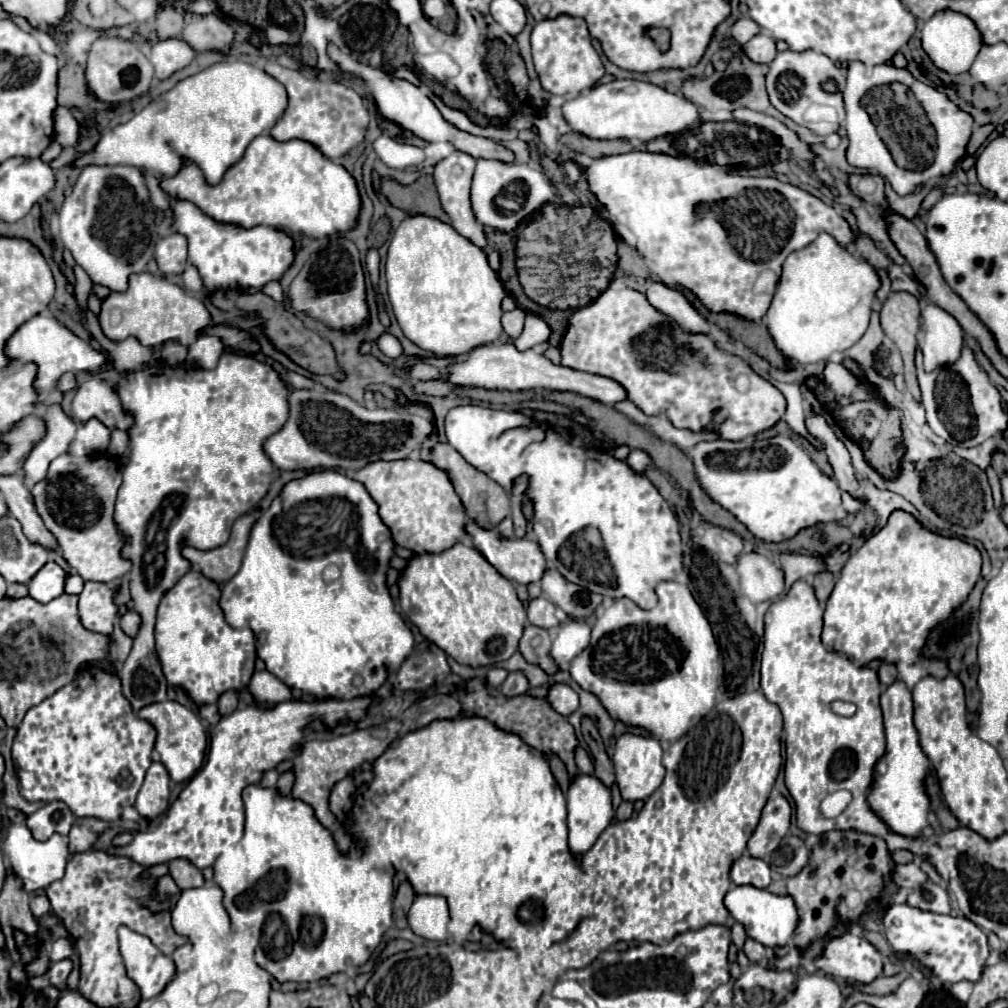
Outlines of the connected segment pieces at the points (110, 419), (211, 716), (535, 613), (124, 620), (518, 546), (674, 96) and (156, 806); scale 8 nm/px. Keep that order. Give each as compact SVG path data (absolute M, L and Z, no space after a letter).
M91 379L77 389L73 399L73 417L81 423L97 417L111 431L129 431L135 421L133 413L121 405L115 387L103 379Z
M216 704L203 705L203 707L197 707L197 711L199 711L199 716L207 720L211 725L217 724L221 719L221 715L218 711Z
M537 597L537 599L529 601L527 617L529 617L529 623L543 627L543 629L551 629L551 627L559 625L559 621L555 617L555 605L545 597Z
M129 611L121 617L121 629L129 635L129 637L135 637L139 633L139 627L141 627L141 615L137 611Z
M469 519L465 523L465 531L467 535L471 537L473 541L473 547L507 579L511 581L517 581L517 583L523 583L523 585L529 585L533 581L539 581L541 579L541 573L545 571L545 557L539 549L539 545L531 539L505 539L501 537L497 531L493 529L485 529L481 527L477 521Z
M615 79L605 85L595 85L579 97L565 101L563 115L573 131L593 139L639 139L651 141L663 135L675 135L699 121L699 107L681 93L669 93L659 85Z
M155 761L147 775L145 783L137 795L135 809L147 819L155 819L169 807L169 773L161 761Z

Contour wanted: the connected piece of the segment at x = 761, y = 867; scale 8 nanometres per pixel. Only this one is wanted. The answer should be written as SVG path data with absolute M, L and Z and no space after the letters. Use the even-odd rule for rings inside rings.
M741 855L731 867L731 881L735 885L753 885L757 889L765 889L771 883L771 871L763 859Z

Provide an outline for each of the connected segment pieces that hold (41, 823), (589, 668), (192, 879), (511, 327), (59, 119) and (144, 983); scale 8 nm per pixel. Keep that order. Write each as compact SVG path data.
M53 801L37 809L37 813L29 815L25 823L35 839L47 841L53 833L67 835L73 827L73 821L75 821L75 815L71 813L71 809L61 801Z
M665 581L665 587L667 583L671 585L671 613L665 613L665 609L661 609L663 605L647 611L627 597L615 599L611 607L597 615L591 631L591 645L569 663L571 679L581 689L597 695L611 719L629 727L641 727L659 741L675 741L683 737L713 709L719 677L723 675L719 647L704 611L687 585Z
M171 861L169 871L171 871L171 877L175 879L179 889L191 889L191 887L205 885L203 873L195 865L191 865L189 861Z
M515 309L515 311L509 311L509 313L503 313L501 317L501 325L503 325L503 331L507 337L511 339L517 339L523 331L523 319L525 319L525 313L521 309Z
M57 107L55 113L53 113L53 123L55 123L55 135L53 135L53 139L59 145L65 145L65 147L77 145L77 129L79 129L79 123L71 115L69 109Z
M129 927L119 929L119 947L121 947L125 967L127 967L127 975L137 983L137 987L141 989L141 995L155 997L157 993L161 993L161 989L165 987L165 981L169 981L169 977L173 977L171 957L165 957L145 935L139 935L139 933L131 931Z

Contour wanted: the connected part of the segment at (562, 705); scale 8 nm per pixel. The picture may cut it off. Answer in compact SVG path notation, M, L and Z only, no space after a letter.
M557 683L549 689L549 695L547 695L551 707L561 713L563 717L569 717L577 707L579 707L579 695L569 687L569 685L563 685L563 683Z

